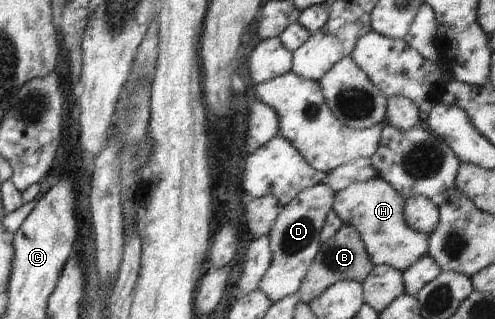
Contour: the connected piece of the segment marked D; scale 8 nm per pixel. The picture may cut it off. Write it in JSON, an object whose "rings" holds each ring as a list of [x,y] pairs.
{"rings":[[[320,183],[297,193],[292,201],[281,206],[268,235],[272,261],[259,283],[259,290],[263,291],[270,301],[280,301],[299,291],[308,267],[320,251],[320,232],[328,212],[333,209],[334,194],[331,187]]]}

